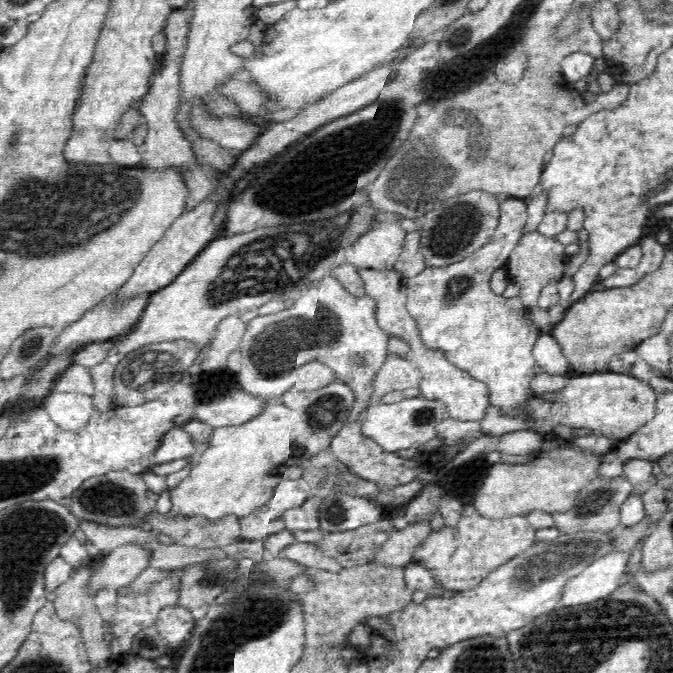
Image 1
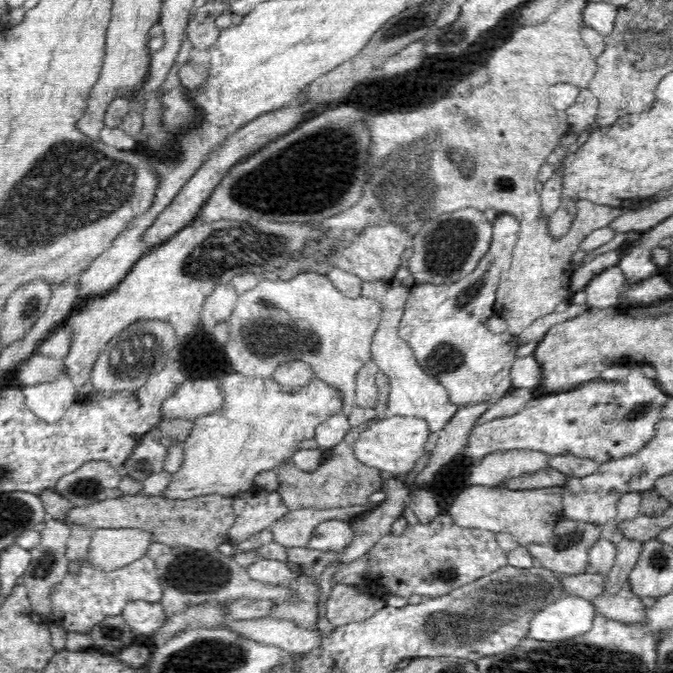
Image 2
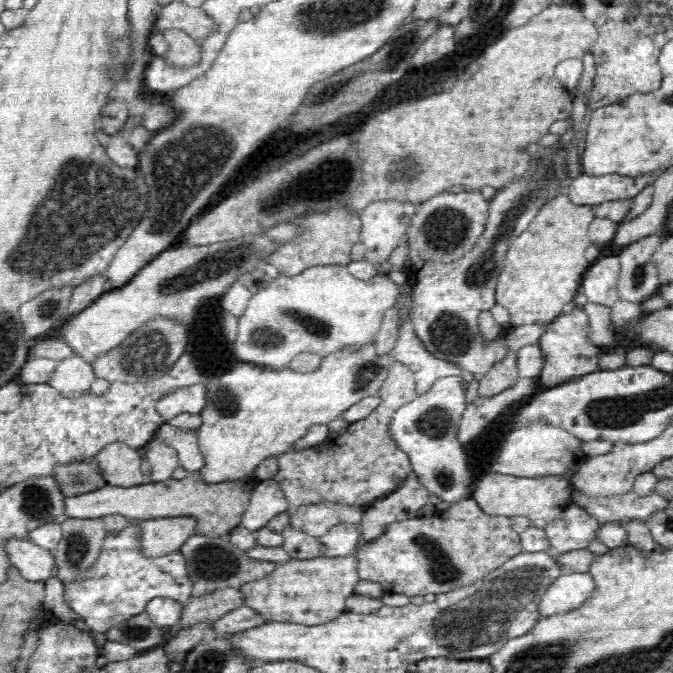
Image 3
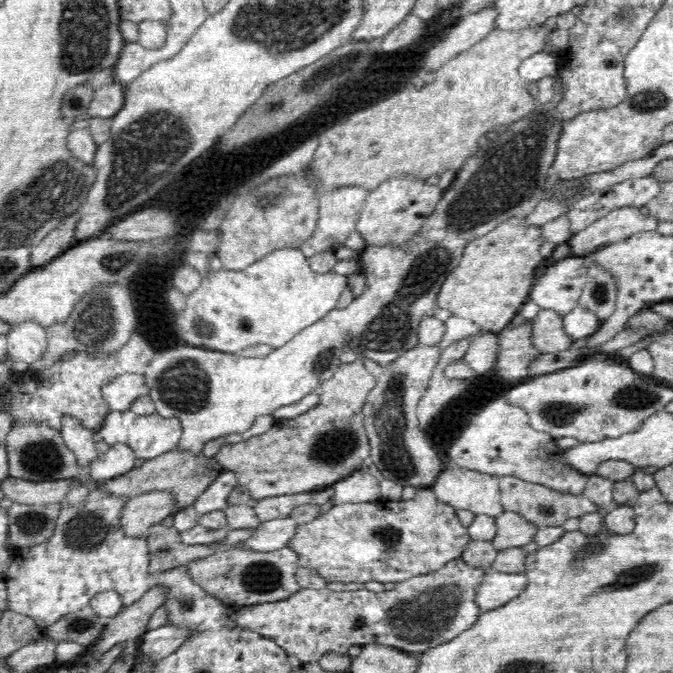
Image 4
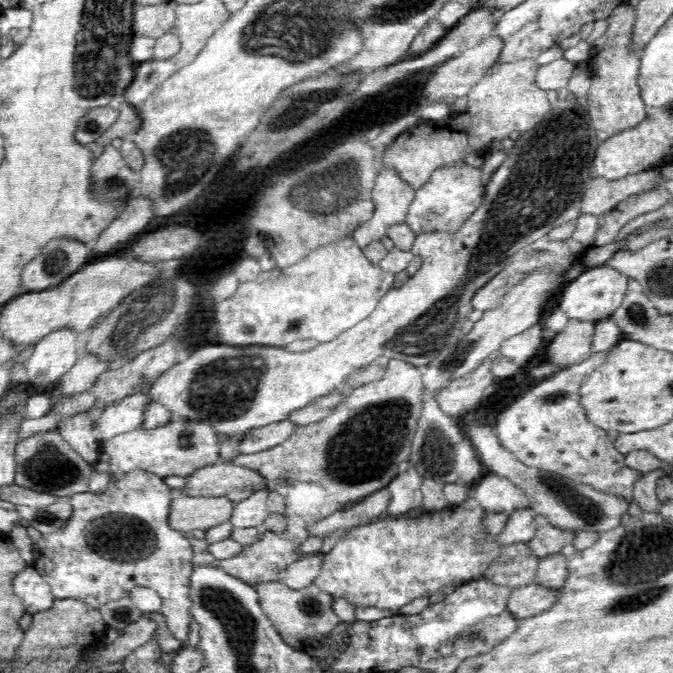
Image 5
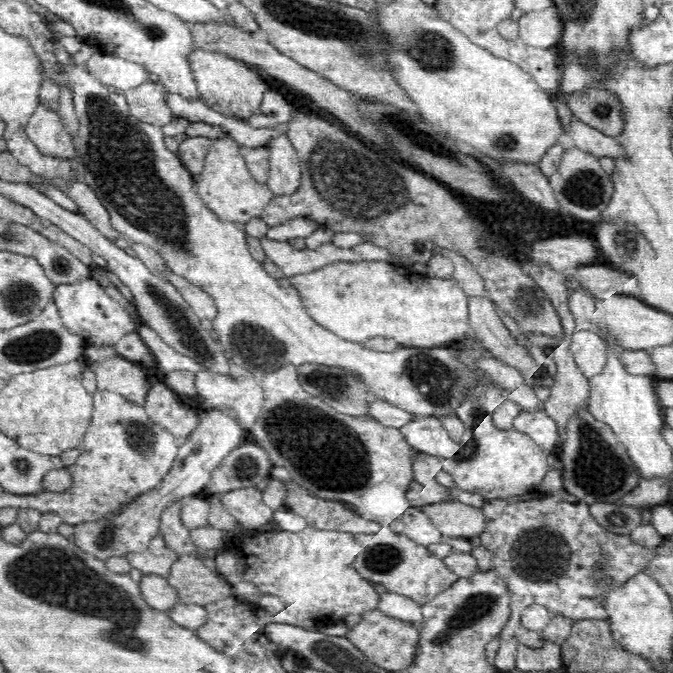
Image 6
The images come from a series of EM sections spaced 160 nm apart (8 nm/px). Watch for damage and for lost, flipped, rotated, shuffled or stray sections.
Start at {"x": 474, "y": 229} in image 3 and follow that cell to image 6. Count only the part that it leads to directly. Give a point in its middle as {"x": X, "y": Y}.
{"x": 224, "y": 186}

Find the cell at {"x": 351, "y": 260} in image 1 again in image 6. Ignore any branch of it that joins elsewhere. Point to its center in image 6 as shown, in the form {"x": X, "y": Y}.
{"x": 283, "y": 179}

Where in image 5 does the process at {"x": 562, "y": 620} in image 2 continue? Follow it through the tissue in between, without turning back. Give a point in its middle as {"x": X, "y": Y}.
{"x": 527, "y": 601}

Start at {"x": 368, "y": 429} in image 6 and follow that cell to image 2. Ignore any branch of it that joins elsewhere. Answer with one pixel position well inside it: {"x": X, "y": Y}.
{"x": 341, "y": 480}

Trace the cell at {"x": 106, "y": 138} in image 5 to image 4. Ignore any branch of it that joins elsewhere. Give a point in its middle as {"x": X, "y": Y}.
{"x": 108, "y": 100}

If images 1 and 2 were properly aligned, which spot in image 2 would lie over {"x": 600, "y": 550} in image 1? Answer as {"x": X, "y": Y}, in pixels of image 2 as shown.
{"x": 577, "y": 588}

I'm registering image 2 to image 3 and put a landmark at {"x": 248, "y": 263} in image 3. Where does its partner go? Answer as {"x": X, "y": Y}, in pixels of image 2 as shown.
{"x": 234, "y": 253}

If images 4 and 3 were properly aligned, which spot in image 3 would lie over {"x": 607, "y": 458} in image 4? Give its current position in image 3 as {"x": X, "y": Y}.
{"x": 652, "y": 457}

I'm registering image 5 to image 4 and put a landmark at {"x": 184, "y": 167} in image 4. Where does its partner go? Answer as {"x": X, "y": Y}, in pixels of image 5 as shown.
{"x": 230, "y": 171}

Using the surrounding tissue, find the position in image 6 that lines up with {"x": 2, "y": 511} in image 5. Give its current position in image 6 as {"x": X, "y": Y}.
{"x": 650, "y": 519}

